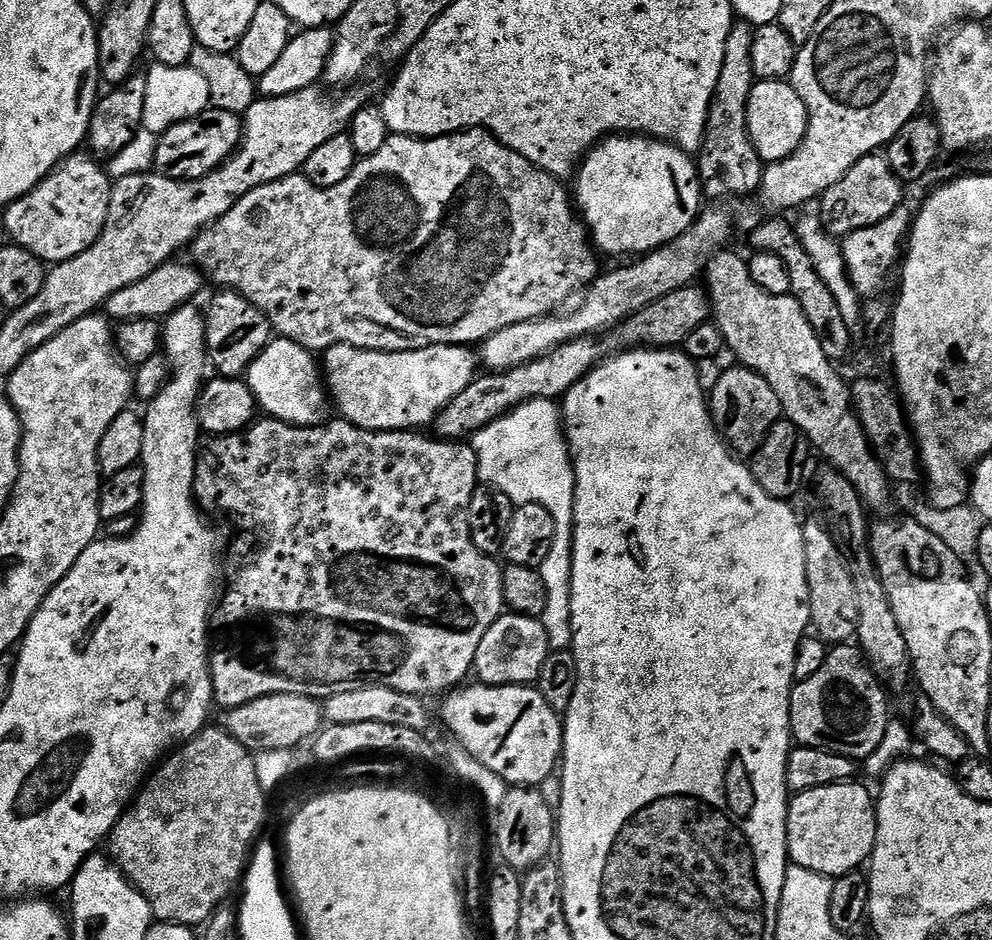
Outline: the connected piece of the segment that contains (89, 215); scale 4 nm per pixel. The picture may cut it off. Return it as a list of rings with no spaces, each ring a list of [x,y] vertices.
[[[73,154],[67,157],[60,167],[44,179],[34,191],[26,193],[21,200],[15,200],[2,212],[4,228],[12,235],[9,236],[11,243],[19,244],[21,248],[30,250],[30,254],[34,254],[49,265],[60,264],[64,260],[85,252],[96,241],[98,234],[102,234],[106,226],[106,214],[110,210],[113,181],[99,159],[88,154],[80,155]]]

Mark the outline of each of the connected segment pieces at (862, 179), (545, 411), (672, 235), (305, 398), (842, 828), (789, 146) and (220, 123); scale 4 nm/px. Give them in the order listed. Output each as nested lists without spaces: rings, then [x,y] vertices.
[[[873,154],[862,158],[830,190],[826,190],[818,201],[818,215],[822,226],[829,234],[845,238],[864,227],[874,226],[894,214],[905,203],[905,185],[901,183],[883,155]]]
[[[531,400],[518,406],[477,430],[471,437],[470,447],[476,456],[476,475],[483,483],[485,480],[489,484],[485,484],[489,489],[513,500],[511,503],[516,506],[546,506],[554,526],[554,542],[550,554],[546,554],[538,569],[545,596],[542,619],[549,649],[571,649],[570,582],[576,475],[572,469],[572,453],[568,450],[566,433],[562,427],[562,412],[557,401]]]
[[[617,134],[601,140],[584,157],[575,173],[575,180],[575,207],[590,233],[591,243],[608,256],[639,258],[658,250],[671,240],[677,240],[702,211],[702,181],[698,175],[697,161],[676,145],[643,134]]]
[[[283,338],[273,339],[258,354],[246,373],[246,383],[256,398],[256,403],[264,408],[269,417],[283,420],[286,424],[295,424],[298,428],[310,428],[325,419],[326,385],[321,369],[311,351]]]
[[[856,783],[818,786],[789,799],[788,858],[795,867],[835,878],[857,871],[871,857],[876,844],[874,796]]]
[[[756,80],[748,99],[746,126],[761,161],[773,164],[798,150],[808,129],[808,111],[788,80]]]
[[[217,108],[203,112],[201,116],[178,122],[167,128],[165,132],[159,133],[156,142],[155,171],[171,180],[201,180],[206,174],[210,174],[216,168],[222,167],[226,161],[232,159],[232,153],[240,147],[241,135],[241,117],[237,113],[218,110]]]

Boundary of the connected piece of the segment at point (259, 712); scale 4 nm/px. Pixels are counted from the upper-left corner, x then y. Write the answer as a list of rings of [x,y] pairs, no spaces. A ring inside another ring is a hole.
[[[270,694],[254,698],[223,713],[222,727],[243,748],[255,754],[262,751],[296,750],[300,743],[311,741],[322,727],[322,704],[319,699],[298,694]]]

